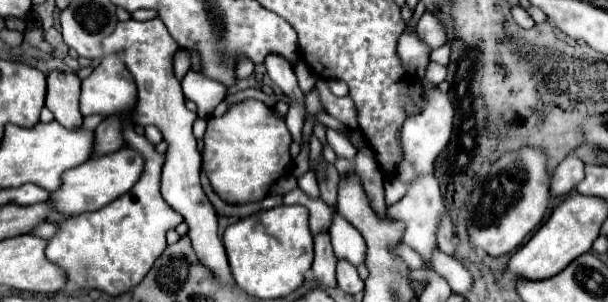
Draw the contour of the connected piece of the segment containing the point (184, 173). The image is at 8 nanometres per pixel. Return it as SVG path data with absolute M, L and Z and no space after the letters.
M149 19L149 21L123 21L117 25L117 29L103 39L105 53L123 53L125 67L131 71L135 85L137 85L137 111L135 121L143 121L143 125L155 125L163 135L163 139L169 143L167 159L163 167L163 179L161 179L161 193L165 201L185 217L185 223L189 225L189 237L193 241L193 249L203 265L207 265L219 283L229 285L233 283L227 253L223 247L221 237L217 235L217 213L207 199L201 183L199 183L199 169L201 169L201 155L197 151L197 141L193 137L193 123L197 115L185 107L185 95L181 89L181 81L175 77L173 71L173 55L179 49L175 39L169 35L167 27L161 23L161 19Z

